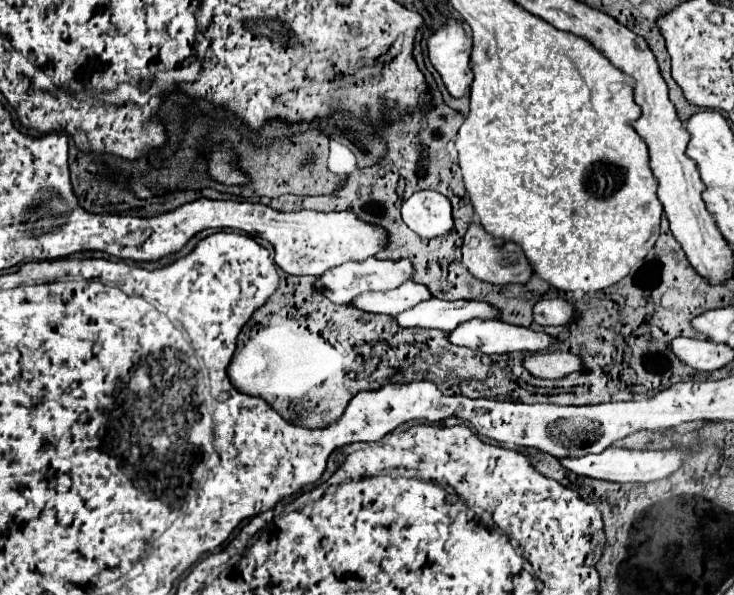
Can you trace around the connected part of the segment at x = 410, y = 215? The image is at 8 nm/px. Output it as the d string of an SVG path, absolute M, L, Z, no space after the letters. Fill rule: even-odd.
M418 191L402 205L404 223L422 239L434 239L454 229L452 205L438 191Z

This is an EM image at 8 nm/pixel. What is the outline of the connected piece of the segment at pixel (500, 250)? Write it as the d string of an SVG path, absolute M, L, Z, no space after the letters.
M472 223L468 227L468 233L464 237L464 245L462 245L462 263L464 267L480 281L486 283L496 283L496 285L504 285L504 283L526 283L532 275L532 267L526 261L524 253L514 245L514 243L506 243L502 239L494 239L490 237L482 225Z

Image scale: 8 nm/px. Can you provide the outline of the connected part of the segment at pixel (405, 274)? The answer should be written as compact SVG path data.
M368 257L364 263L350 263L350 265L340 265L338 269L326 271L320 281L316 283L318 289L324 291L324 295L336 303L336 305L352 305L352 301L360 293L376 293L376 291L390 291L400 287L406 281L414 279L414 265L410 259L374 259Z

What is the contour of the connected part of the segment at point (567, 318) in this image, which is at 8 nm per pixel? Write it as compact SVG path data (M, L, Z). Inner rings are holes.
M542 299L534 305L532 317L538 325L568 325L574 319L574 305L564 299Z

